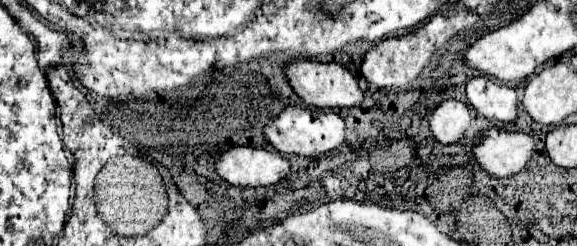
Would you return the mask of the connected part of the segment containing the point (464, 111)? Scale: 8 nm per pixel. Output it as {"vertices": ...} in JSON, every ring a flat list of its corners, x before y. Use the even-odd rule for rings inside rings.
{"vertices":[[447,99,435,107,429,117,429,129,439,143,455,143,463,137,469,127,471,115,465,103,457,99]]}

